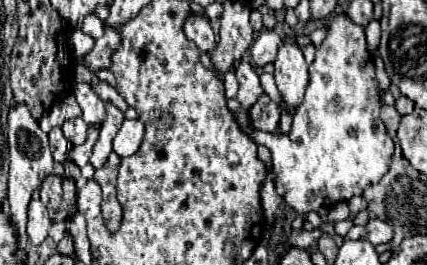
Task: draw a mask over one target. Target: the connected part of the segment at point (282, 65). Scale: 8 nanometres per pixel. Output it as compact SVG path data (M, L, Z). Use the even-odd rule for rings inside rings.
M284 39L274 61L274 67L274 79L280 97L288 105L288 111L294 113L296 105L300 105L300 101L304 99L304 91L308 85L308 65L304 61L302 49L290 43L290 39Z

